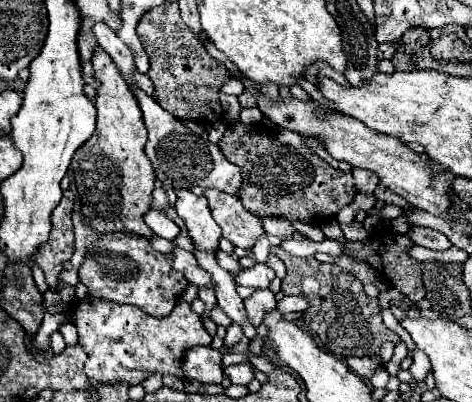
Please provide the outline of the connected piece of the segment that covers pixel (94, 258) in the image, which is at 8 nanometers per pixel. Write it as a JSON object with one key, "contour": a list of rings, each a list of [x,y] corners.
{"contour":[[[103,233],[99,237],[99,241],[91,243],[89,249],[87,249],[85,261],[79,267],[79,281],[87,287],[89,295],[95,297],[95,299],[107,299],[107,301],[115,301],[115,303],[137,305],[145,313],[149,313],[151,317],[161,319],[161,317],[167,317],[173,311],[175,303],[181,299],[185,287],[189,285],[185,275],[175,271],[171,265],[173,265],[173,255],[155,251],[145,237],[133,235],[133,233]]]}

